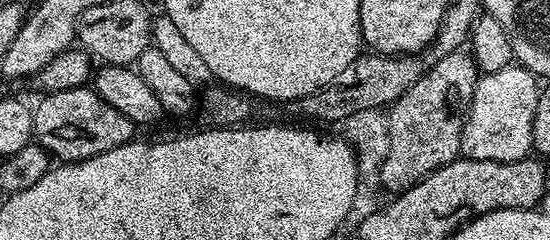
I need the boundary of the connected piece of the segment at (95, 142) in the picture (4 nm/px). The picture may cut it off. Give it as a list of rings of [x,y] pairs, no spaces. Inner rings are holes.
[[[85,86],[83,88],[67,88],[41,95],[41,100],[34,104],[33,130],[35,143],[48,152],[49,157],[60,162],[71,162],[74,160],[85,160],[91,156],[102,154],[106,150],[114,150],[123,144],[133,143],[135,132],[138,132],[137,125],[133,124],[126,114],[114,110],[110,102],[106,102],[95,90],[95,87]]]

